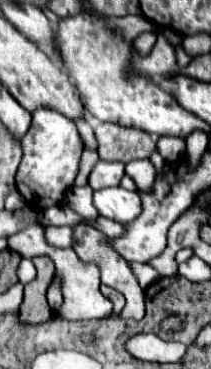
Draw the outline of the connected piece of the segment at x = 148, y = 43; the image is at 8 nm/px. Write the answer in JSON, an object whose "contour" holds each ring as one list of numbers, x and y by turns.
{"contour":[[142,33,136,41,134,41,134,47,140,55,148,55,148,51,154,47,156,43,156,35,154,33]]}

